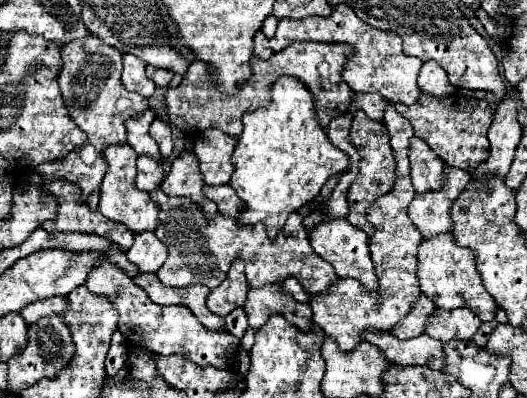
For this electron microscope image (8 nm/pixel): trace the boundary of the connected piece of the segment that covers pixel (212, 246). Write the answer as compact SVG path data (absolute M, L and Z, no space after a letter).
M157 188L151 192L151 200L159 206L159 228L155 230L155 236L163 240L169 250L165 264L157 272L159 280L165 286L185 288L193 284L205 284L213 290L223 282L223 278L227 278L233 260L245 262L245 274L253 288L259 288L267 282L283 282L293 276L305 286L311 296L315 296L337 280L337 274L331 264L317 256L311 248L307 232L301 224L303 218L297 212L289 216L277 240L267 240L263 224L241 228L235 224L235 218L227 218L221 214L207 218L187 196L173 198L167 196L161 188Z

